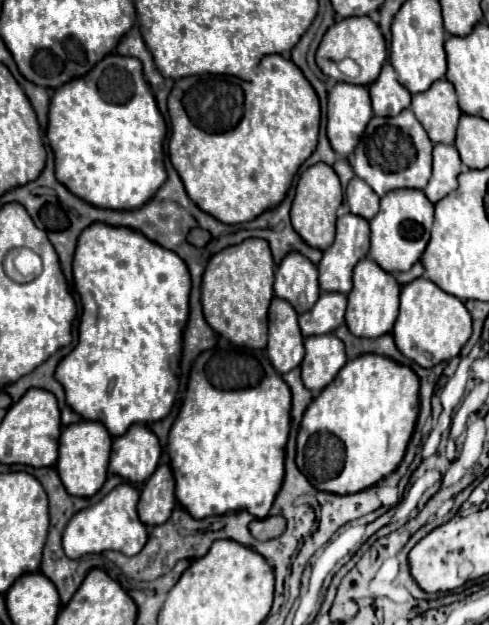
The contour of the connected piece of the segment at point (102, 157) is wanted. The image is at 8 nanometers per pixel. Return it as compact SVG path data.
M108 54L86 76L56 88L46 136L56 156L58 180L98 208L140 208L166 180L162 154L166 124L138 58Z

